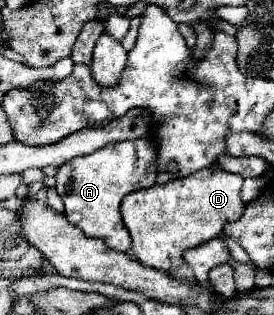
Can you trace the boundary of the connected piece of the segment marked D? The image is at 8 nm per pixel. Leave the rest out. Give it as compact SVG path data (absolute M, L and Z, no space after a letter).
M205 168L187 178L153 184L147 190L127 194L121 202L121 214L133 240L131 250L135 258L145 266L169 272L179 264L187 248L217 238L225 222L233 222L243 214L245 204L241 200L241 186L243 176L221 168Z

